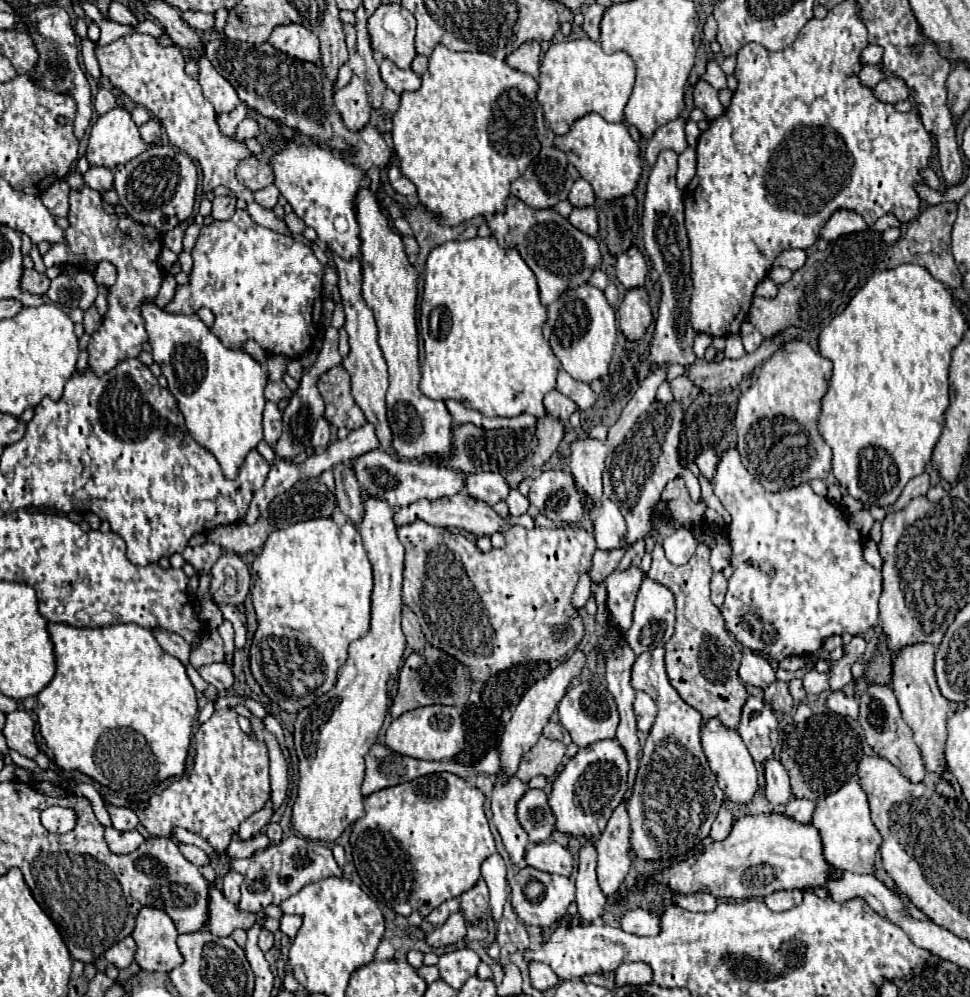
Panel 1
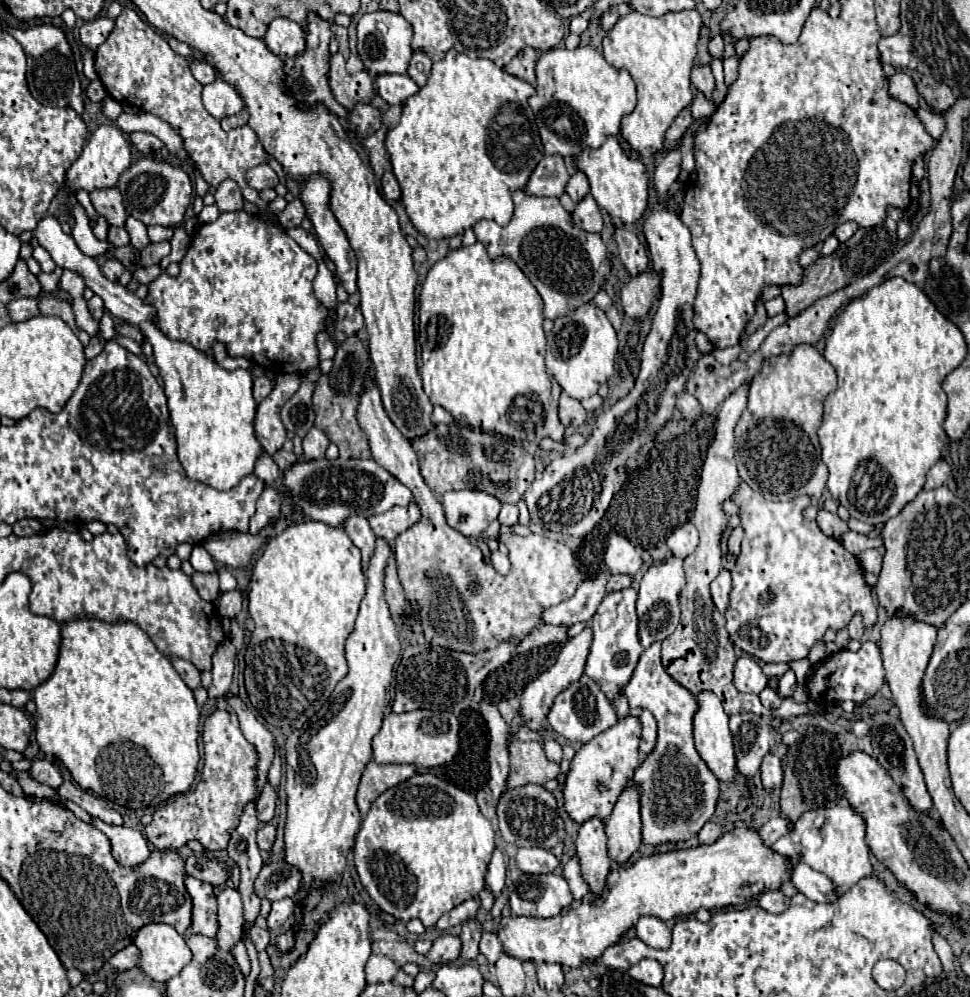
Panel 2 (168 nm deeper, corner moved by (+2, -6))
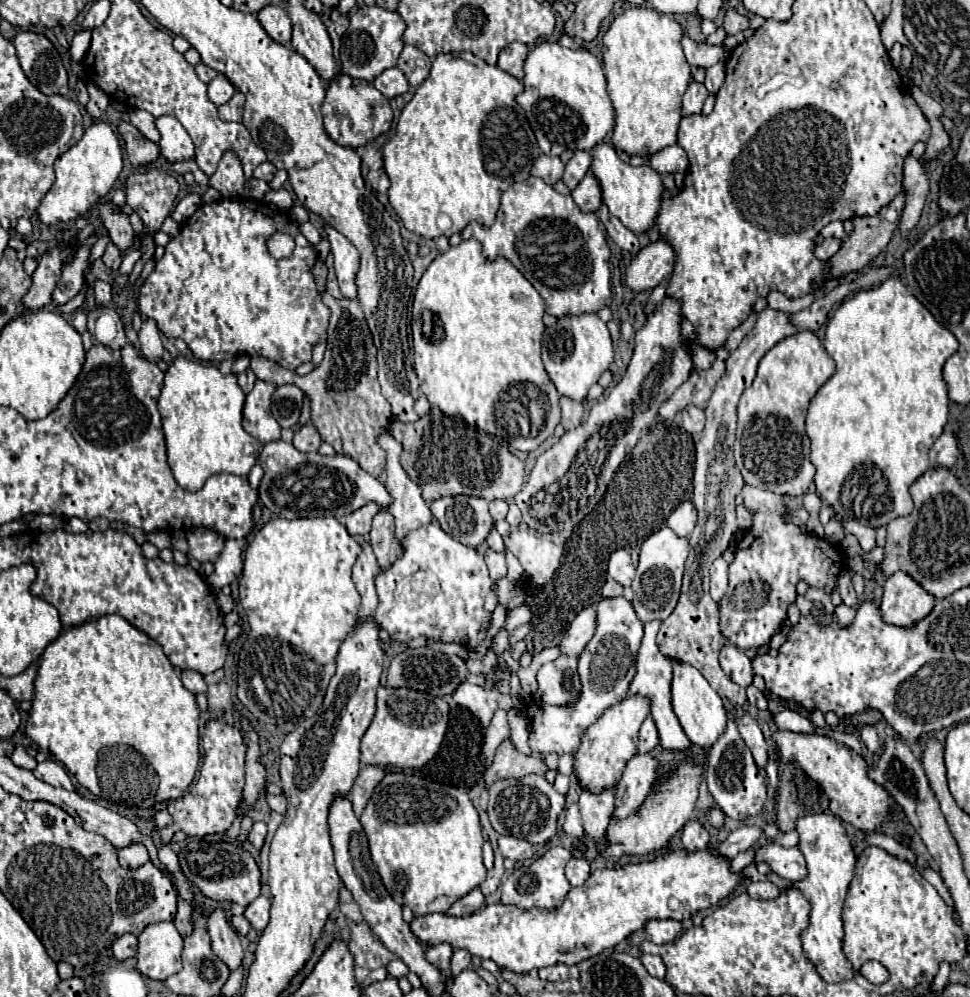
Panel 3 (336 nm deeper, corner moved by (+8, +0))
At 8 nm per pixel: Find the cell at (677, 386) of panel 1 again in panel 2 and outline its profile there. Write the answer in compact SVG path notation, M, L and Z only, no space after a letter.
M683 393L679 399L677 399L677 409L681 411L681 415L687 419L687 421L697 421L701 417L701 407L699 407L699 401L689 395L689 393Z

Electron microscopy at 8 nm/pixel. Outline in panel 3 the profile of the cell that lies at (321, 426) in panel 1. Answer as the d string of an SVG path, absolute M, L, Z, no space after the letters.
M307 423L307 425L303 425L303 427L299 427L295 431L293 445L299 451L317 451L319 445L321 445L321 435L319 435L319 431L311 423Z

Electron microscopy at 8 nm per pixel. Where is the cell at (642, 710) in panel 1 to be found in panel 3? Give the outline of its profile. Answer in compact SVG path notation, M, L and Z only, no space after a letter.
M647 717L639 729L639 753L649 753L651 749L655 749L655 745L659 743L659 737L657 737L657 729L655 729L655 723L651 717Z

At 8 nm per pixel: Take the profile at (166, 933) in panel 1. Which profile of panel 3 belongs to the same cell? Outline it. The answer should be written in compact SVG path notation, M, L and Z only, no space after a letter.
M173 921L147 925L137 939L137 969L143 975L165 981L181 969L183 937L177 933Z

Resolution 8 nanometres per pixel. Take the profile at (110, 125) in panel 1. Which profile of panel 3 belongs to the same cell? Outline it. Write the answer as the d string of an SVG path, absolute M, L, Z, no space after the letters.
M103 121L93 123L89 129L85 129L81 141L55 161L57 179L47 195L41 199L41 205L37 209L39 219L47 225L65 225L79 215L85 215L115 185L121 167L123 153L117 133L113 133L113 129Z

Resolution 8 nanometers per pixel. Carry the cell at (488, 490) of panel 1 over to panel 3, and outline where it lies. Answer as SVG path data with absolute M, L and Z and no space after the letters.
M441 497L431 503L431 511L449 537L469 547L483 543L489 529L493 527L489 503L481 497Z

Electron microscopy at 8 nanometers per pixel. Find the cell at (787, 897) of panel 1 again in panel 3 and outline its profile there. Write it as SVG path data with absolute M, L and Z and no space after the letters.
M757 881L757 883L749 883L747 893L753 899L775 899L779 895L779 889L771 881Z

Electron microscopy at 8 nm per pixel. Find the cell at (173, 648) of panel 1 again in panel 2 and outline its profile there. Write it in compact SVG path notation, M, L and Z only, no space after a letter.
M171 659L171 663L177 669L177 673L181 675L181 679L187 683L189 689L199 689L201 687L201 673L199 673L199 669L191 661Z

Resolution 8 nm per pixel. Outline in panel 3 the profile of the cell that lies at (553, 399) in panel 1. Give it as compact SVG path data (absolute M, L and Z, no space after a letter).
M561 397L561 425L565 429L573 429L581 423L581 417L583 417L583 403L581 401L575 401L575 399L569 399L569 397Z

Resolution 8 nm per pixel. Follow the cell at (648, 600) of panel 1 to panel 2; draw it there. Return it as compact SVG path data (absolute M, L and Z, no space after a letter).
M673 553L667 555L663 565L651 565L643 579L637 597L637 615L639 615L639 639L643 647L649 647L653 641L663 641L669 637L675 627L679 625L679 593L683 589L685 575L683 575L683 559L675 557Z

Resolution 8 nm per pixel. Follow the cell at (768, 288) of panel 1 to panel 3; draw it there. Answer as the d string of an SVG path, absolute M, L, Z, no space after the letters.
M763 309L759 313L759 319L755 327L747 333L747 337L739 343L735 351L731 351L727 359L727 371L717 383L711 401L705 409L705 427L697 435L695 441L695 473L693 473L693 505L697 509L697 525L689 537L689 557L685 563L683 573L683 587L681 597L675 607L675 611L661 623L659 635L657 635L657 647L659 651L675 661L693 665L707 681L709 685L719 693L721 699L729 701L733 707L741 709L747 703L747 693L737 683L729 681L725 673L719 667L719 653L725 645L723 633L719 629L719 605L709 595L709 567L711 563L723 555L727 549L733 533L737 531L737 519L735 519L735 497L739 495L741 487L745 485L735 461L733 461L733 441L735 441L735 425L737 425L737 403L741 393L751 387L757 371L757 363L761 357L777 345L781 339L797 333L793 325L789 325L789 313Z

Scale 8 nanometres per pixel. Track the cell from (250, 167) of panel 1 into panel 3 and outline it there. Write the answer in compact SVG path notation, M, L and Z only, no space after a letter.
M265 161L265 163L261 163L259 167L255 167L255 171L253 171L253 177L257 177L257 179L263 179L263 181L271 181L273 179L273 175L275 175L275 165L273 163L269 163L269 161Z

